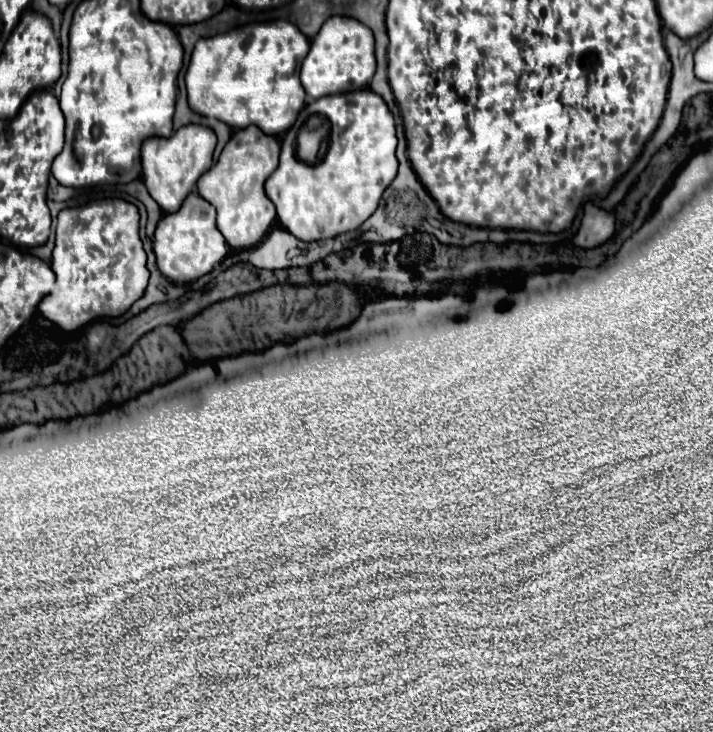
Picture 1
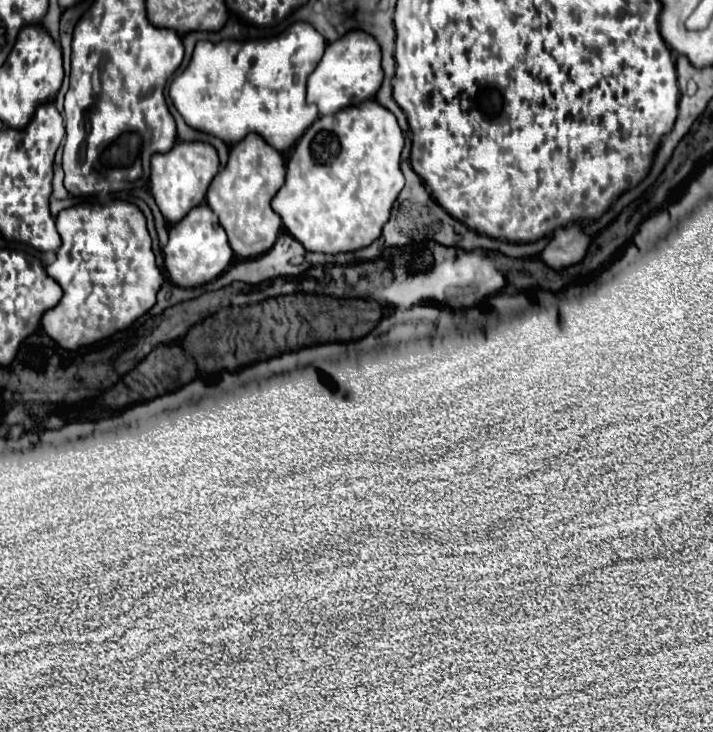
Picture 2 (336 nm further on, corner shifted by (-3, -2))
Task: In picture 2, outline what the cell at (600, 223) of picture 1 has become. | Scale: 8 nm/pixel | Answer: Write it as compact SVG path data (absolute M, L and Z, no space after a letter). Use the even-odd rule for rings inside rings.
M579 224L555 230L553 238L541 252L541 260L553 270L563 270L583 260L589 246L589 236L583 234Z

